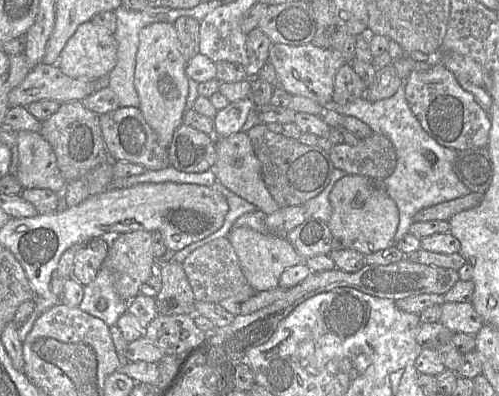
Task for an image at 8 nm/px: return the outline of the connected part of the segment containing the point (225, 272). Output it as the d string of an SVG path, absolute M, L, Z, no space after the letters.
M228 237L215 239L197 248L182 262L182 266L198 302L219 303L235 295L254 296L258 293L246 280Z

